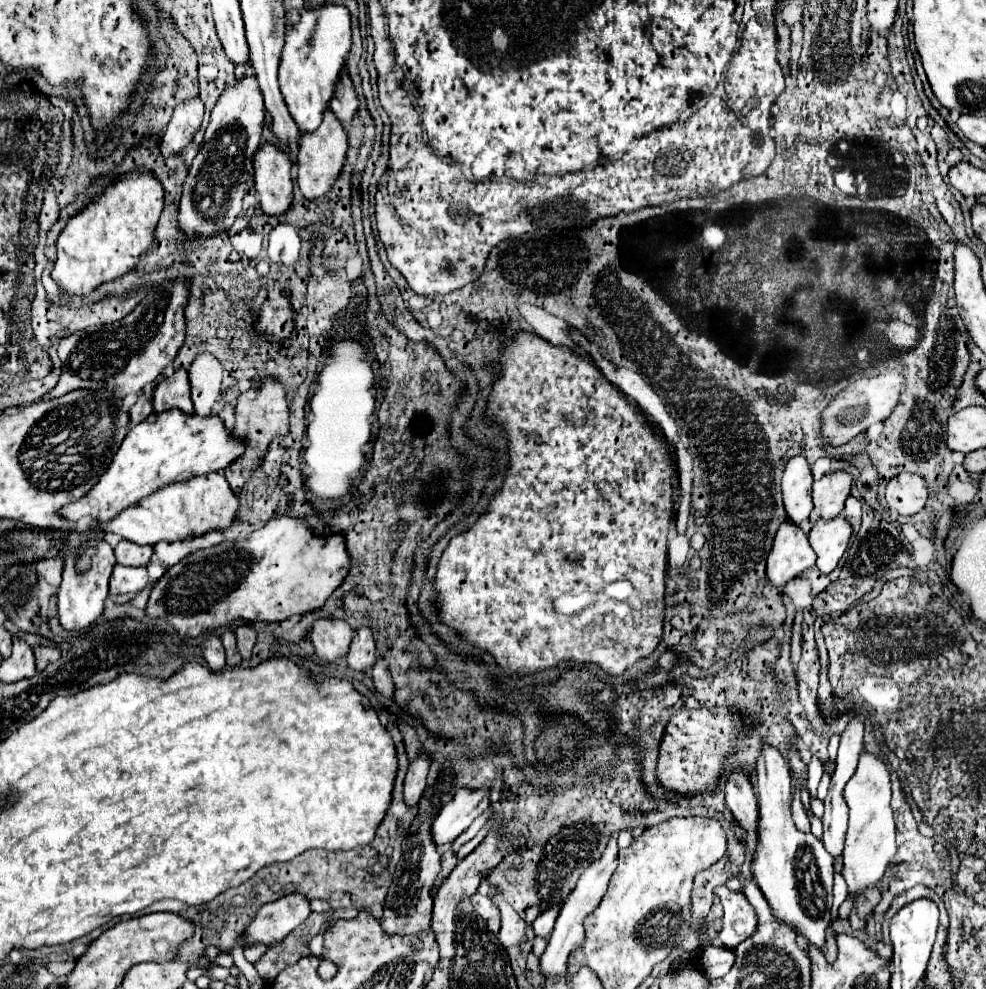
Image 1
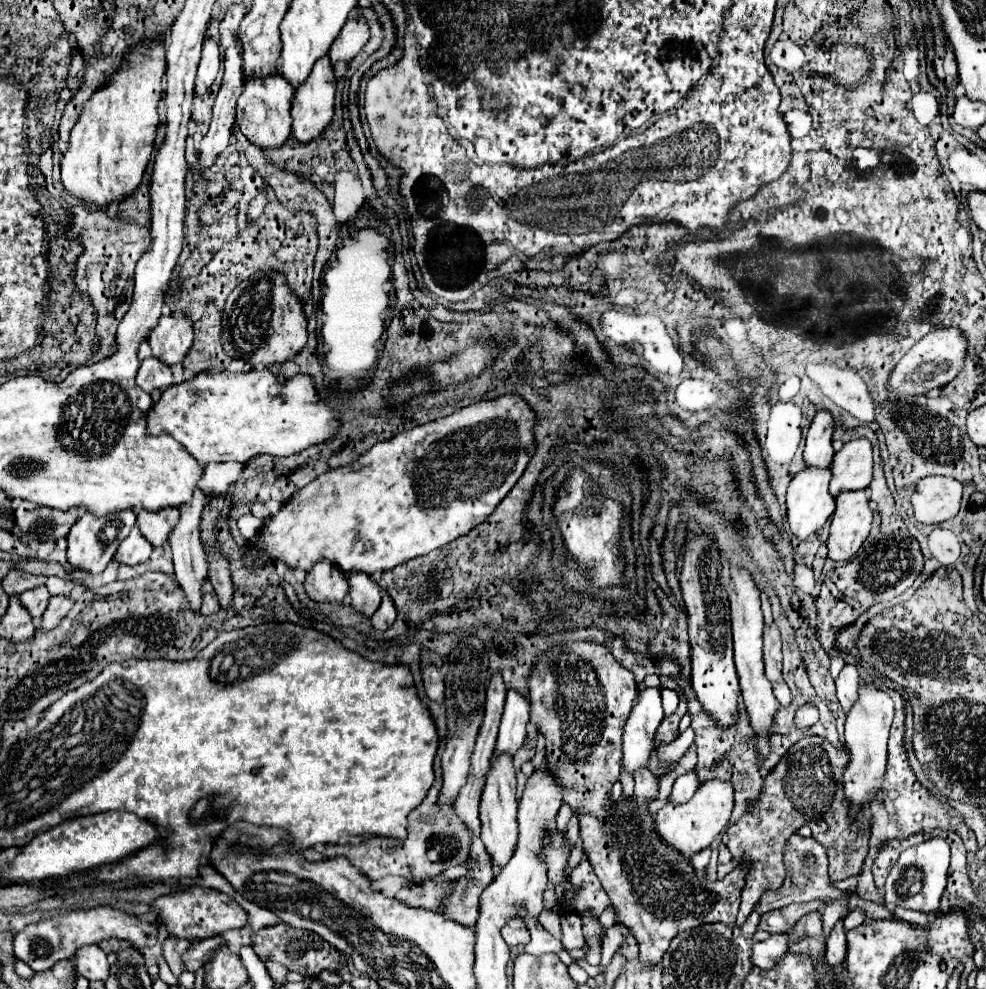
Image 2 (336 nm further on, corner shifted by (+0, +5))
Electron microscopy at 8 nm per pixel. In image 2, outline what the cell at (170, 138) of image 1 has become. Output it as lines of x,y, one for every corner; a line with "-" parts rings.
206,37
202,45
202,59
198,63
198,73
196,73
196,95
204,95
210,89
210,85
218,75
218,65
220,65
218,45
212,37

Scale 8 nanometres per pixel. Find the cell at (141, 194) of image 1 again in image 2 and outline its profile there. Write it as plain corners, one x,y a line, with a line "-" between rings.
164,41
140,43
140,47
132,47
124,55
124,67
84,103
70,131
68,149
62,155
62,183
68,193
92,203
110,205
120,195
136,191
154,149
164,71

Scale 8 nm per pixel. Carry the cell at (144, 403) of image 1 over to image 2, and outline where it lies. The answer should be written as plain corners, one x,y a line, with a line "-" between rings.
148,357
142,361
142,365
138,369
136,383
144,391
152,391
156,387
170,387
172,385
172,371
166,363
156,361
156,357

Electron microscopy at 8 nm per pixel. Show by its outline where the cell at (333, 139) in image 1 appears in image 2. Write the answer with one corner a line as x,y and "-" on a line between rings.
324,55
324,59
318,59
316,67
312,69
312,75
308,75
308,81
304,81
304,87
296,89
294,101
292,101
292,133
298,141
312,141
316,139
332,121
334,115
334,93
336,93
336,77
334,67

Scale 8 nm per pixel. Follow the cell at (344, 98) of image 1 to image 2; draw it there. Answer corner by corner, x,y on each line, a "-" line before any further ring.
352,15
348,23
344,23
344,31
340,31
340,35
336,37
336,43
332,43
332,51
328,53
332,63
336,65
338,61
354,59
354,55
360,53
368,39
370,29
364,15

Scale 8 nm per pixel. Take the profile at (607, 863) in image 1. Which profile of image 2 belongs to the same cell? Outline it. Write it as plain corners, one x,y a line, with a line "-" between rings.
646,687
638,693
636,703
632,707
632,715
624,725
624,767
634,775
636,769
646,767
652,745
654,733
664,719
662,709
662,693
658,687

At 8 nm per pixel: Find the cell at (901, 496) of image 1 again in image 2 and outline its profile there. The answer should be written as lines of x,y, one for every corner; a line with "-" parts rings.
924,477
914,495
914,515
924,525
938,525
956,517
962,499
962,483
952,477

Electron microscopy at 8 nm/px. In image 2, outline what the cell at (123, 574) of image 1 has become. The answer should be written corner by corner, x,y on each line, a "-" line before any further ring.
134,527
130,531
130,535
120,543
114,559
118,563
126,563
126,565
138,565
138,563
144,563
150,553
152,553
152,545
144,539
144,535
140,535
140,529

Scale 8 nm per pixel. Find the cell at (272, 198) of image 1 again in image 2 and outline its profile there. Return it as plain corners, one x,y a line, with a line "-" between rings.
268,75
268,79
246,79
244,91
238,99
236,123
240,131
258,147
282,147
292,133
290,103
294,87
282,75

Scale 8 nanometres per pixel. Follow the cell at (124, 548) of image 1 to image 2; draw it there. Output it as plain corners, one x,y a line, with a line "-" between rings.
164,507
164,511
140,511
138,529
154,547
160,547
168,541
168,533
176,525
178,517
178,507

